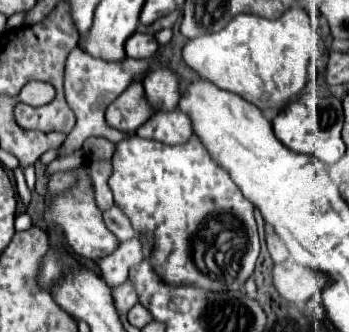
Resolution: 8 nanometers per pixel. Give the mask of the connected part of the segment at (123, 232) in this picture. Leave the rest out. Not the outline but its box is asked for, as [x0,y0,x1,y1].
[103,206,139,242]

